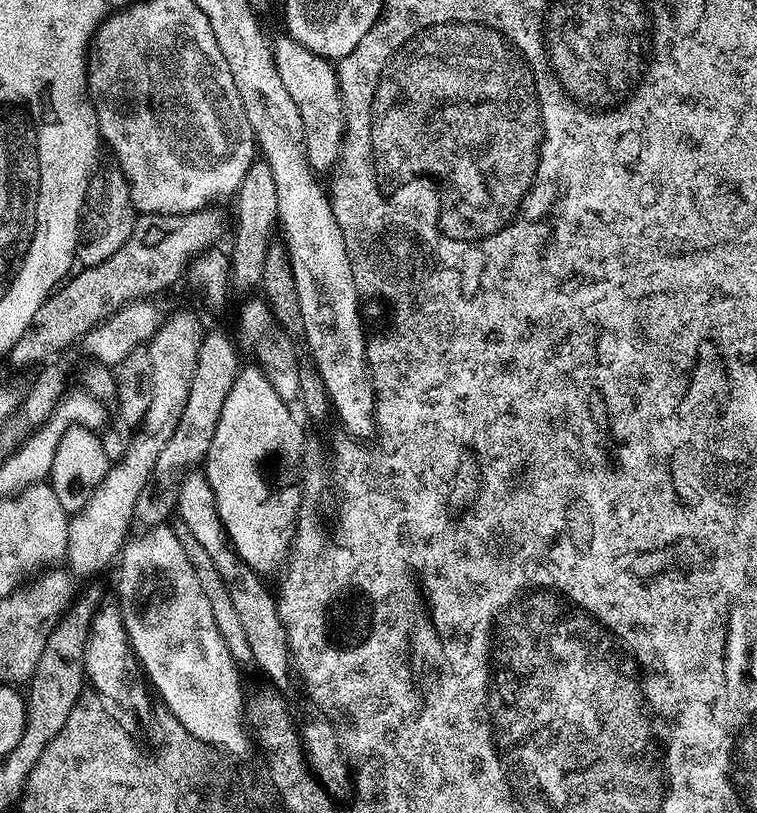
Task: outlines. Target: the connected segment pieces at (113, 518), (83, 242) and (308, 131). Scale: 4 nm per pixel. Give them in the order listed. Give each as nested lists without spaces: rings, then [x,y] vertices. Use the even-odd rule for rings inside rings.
[[[176,312],[173,316],[166,315],[159,321],[159,328],[146,344],[150,354],[150,406],[140,422],[140,427],[131,433],[132,445],[124,452],[120,461],[113,463],[108,469],[106,478],[98,482],[94,494],[76,512],[71,513],[68,521],[68,548],[66,561],[68,568],[76,576],[88,576],[91,572],[100,572],[108,563],[119,557],[136,520],[136,503],[138,494],[149,487],[152,472],[156,469],[158,454],[162,454],[166,442],[174,435],[178,426],[178,418],[182,418],[182,409],[186,406],[186,398],[190,395],[190,382],[194,378],[194,366],[198,366],[198,346],[202,346],[206,325],[192,312]]]
[[[101,167],[93,172],[92,181],[88,183],[86,190],[80,239],[76,245],[76,260],[85,268],[105,262],[116,250],[121,249],[122,244],[130,237],[131,228],[138,215],[132,206],[127,178],[120,172],[119,167],[111,167]]]
[[[287,34],[274,40],[272,57],[290,98],[294,98],[294,106],[298,106],[298,114],[302,114],[304,145],[310,166],[314,170],[331,169],[340,157],[340,146],[344,141],[344,104],[340,101],[333,61],[306,50],[306,46]]]

